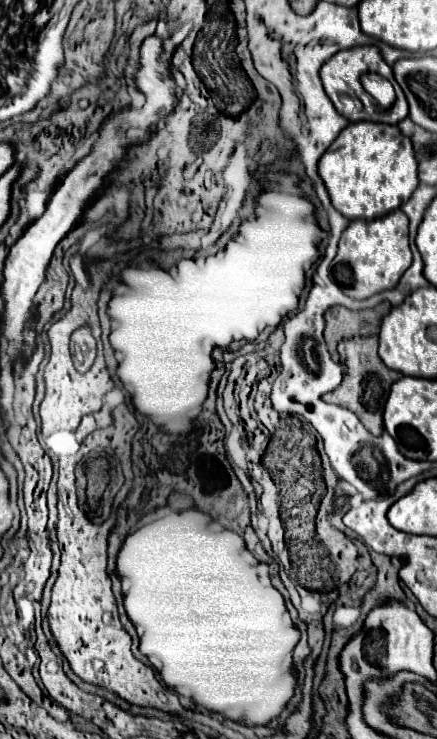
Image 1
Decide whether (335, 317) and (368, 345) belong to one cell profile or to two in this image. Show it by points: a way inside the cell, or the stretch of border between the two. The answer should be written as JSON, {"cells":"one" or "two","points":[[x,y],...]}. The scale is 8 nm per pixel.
{"cells":"two","points":[[341,363],[337,347],[342,340],[360,336],[379,335]]}

